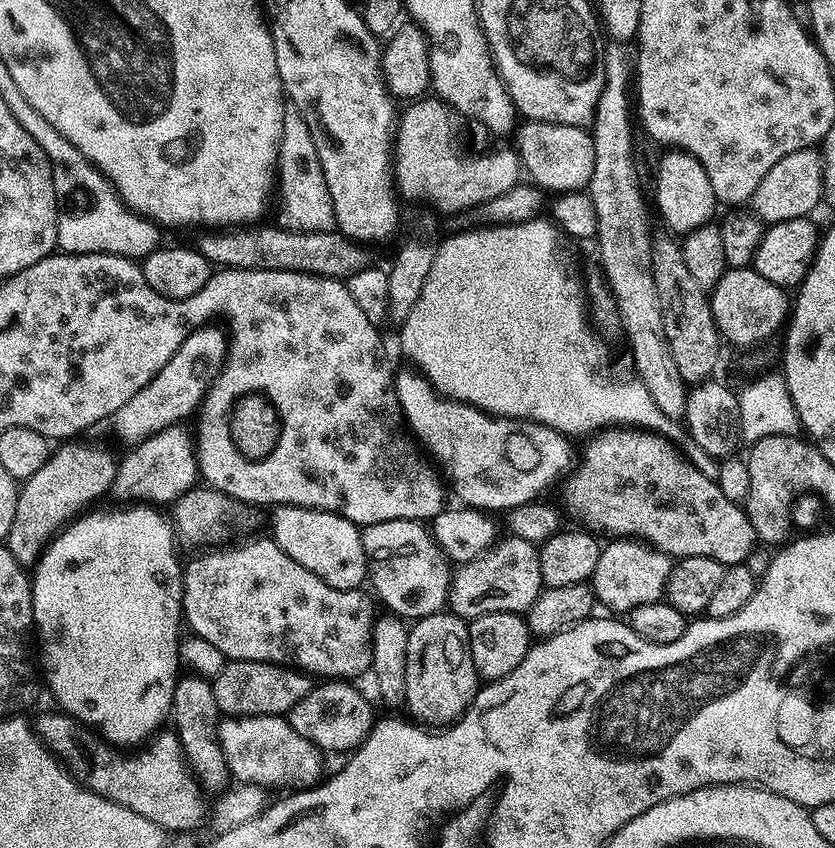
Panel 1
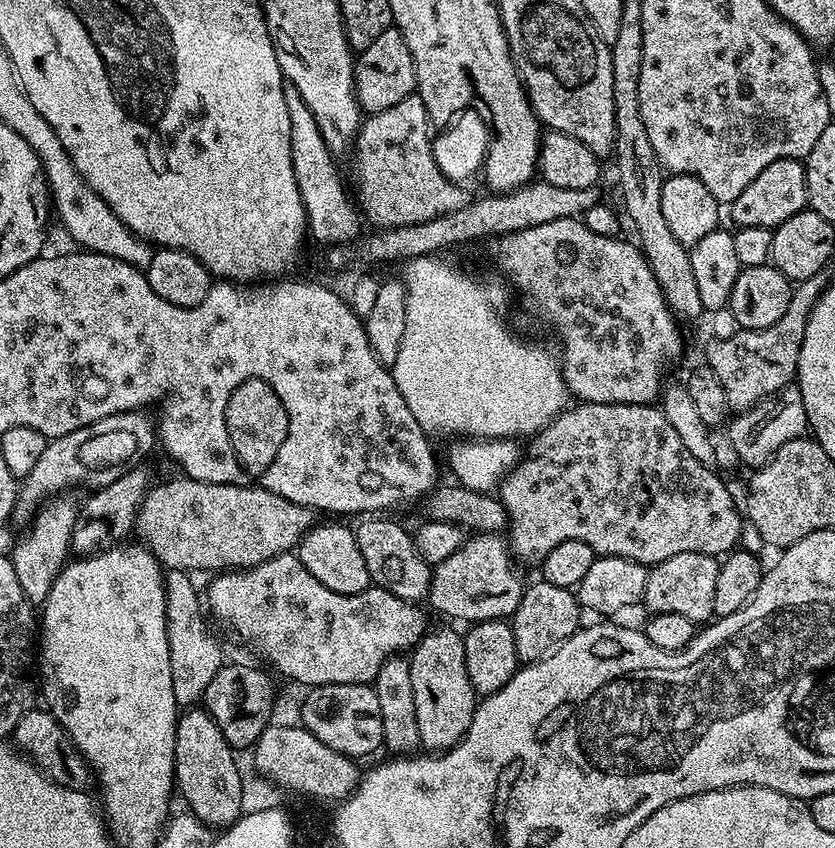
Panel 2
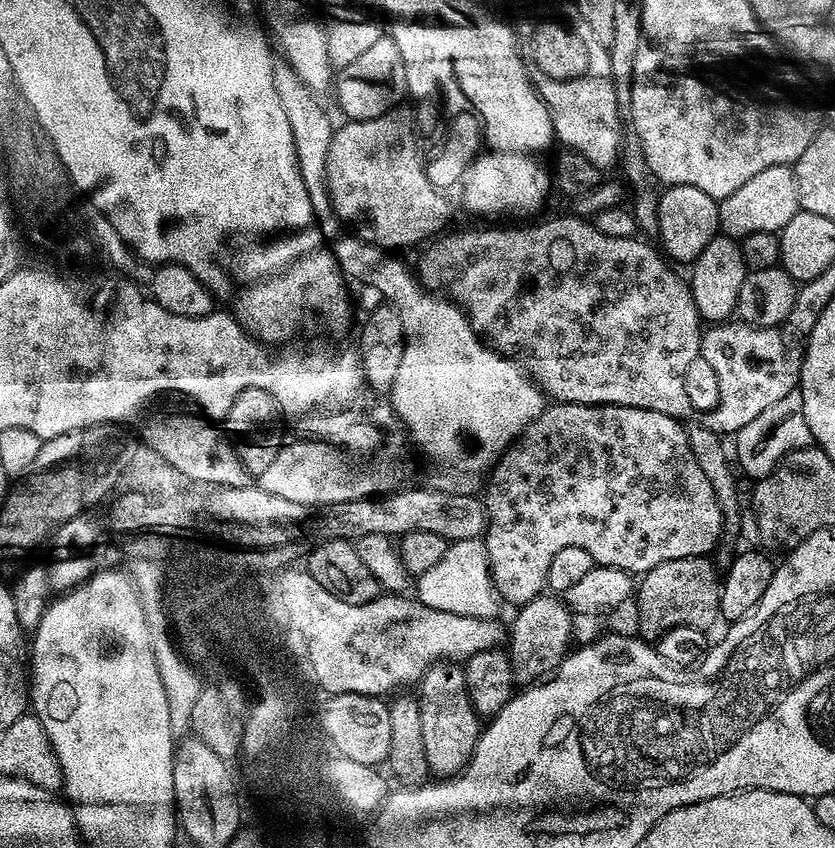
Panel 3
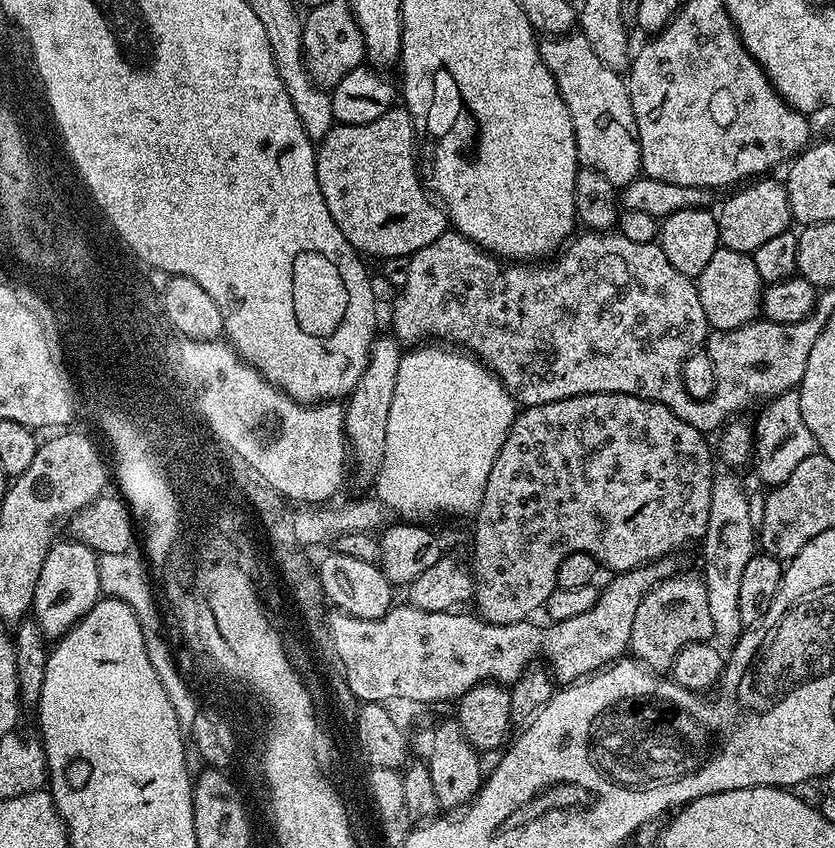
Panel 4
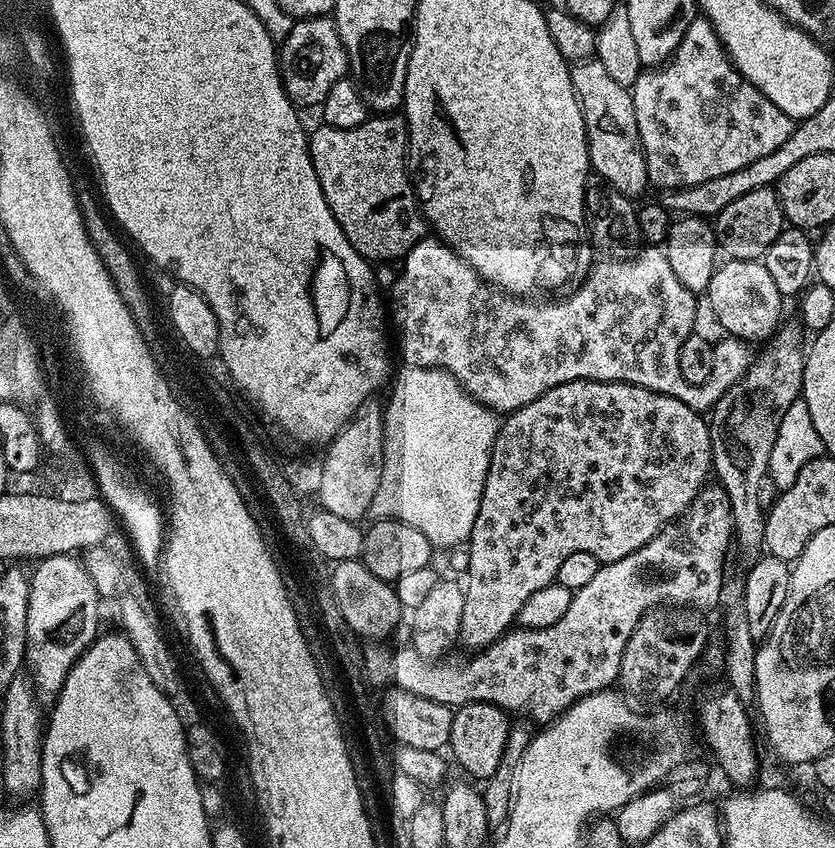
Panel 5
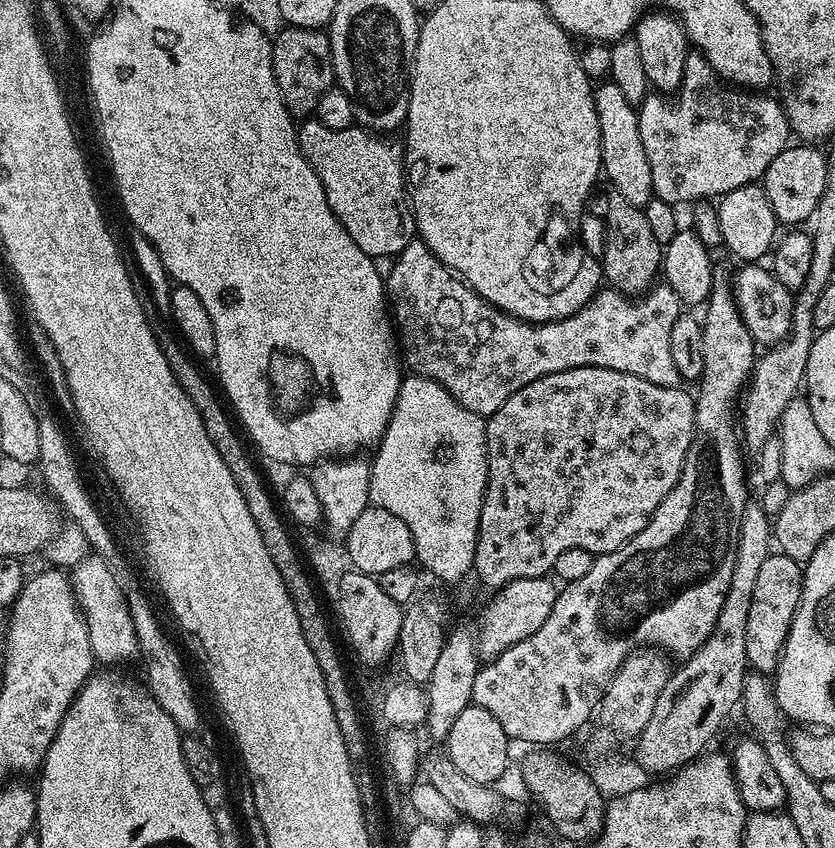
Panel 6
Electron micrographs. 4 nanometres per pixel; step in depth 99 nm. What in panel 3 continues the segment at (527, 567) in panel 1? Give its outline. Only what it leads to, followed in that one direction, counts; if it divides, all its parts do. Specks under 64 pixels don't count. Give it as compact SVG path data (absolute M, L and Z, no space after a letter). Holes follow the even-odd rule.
M483 539L454 540L446 554L426 574L415 577L415 599L421 600L430 610L446 610L446 614L462 614L466 618L497 619L502 601L492 581L490 562Z

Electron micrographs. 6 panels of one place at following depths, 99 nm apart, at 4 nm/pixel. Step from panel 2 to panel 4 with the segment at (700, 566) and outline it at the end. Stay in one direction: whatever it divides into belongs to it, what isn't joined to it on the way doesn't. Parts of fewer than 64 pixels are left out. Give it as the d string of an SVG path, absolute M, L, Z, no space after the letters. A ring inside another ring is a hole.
M677 574L668 576L660 583L655 584L648 593L638 602L638 610L634 610L634 626L630 630L628 647L635 659L643 662L653 672L660 674L671 669L676 661L676 655L687 644L708 642L714 636L714 622L710 622L710 602L706 602L706 586L699 575L683 576Z

